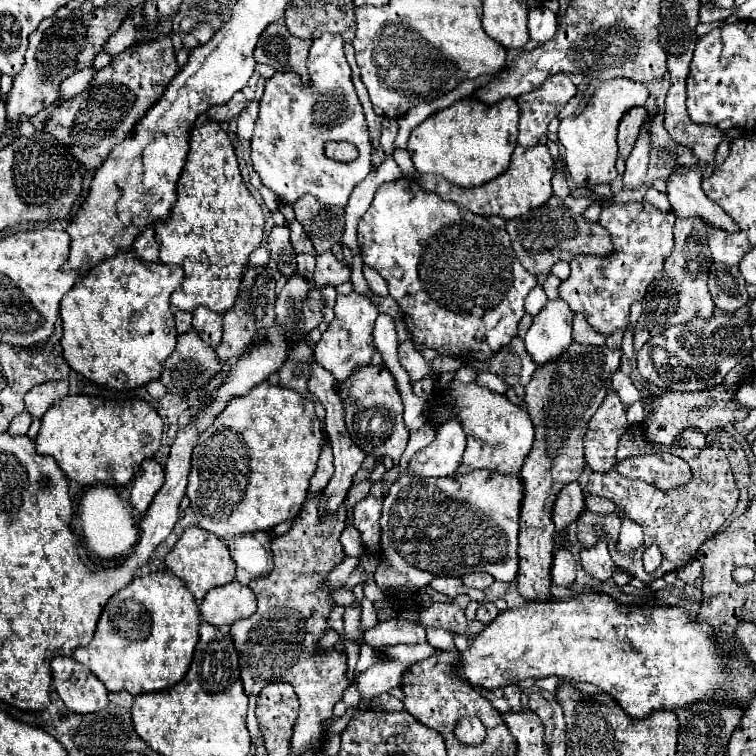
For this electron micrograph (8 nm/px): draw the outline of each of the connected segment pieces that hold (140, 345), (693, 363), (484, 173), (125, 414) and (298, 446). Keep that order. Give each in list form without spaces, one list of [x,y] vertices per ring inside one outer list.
[[[126,251],[114,259],[98,263],[60,301],[60,319],[64,329],[60,347],[64,361],[76,373],[112,391],[128,391],[160,379],[164,363],[176,347],[178,333],[174,325],[174,313],[170,309],[170,295],[178,285],[182,285],[182,279],[184,271],[180,267],[164,263],[142,263],[134,251]]]
[[[714,313],[710,319],[690,319],[688,323],[678,323],[676,327],[668,327],[666,331],[652,335],[642,349],[636,353],[638,361],[638,373],[652,385],[668,391],[702,391],[712,389],[724,381],[728,371],[732,371],[746,355],[750,355],[754,349],[752,337],[750,337],[750,323],[742,321],[728,313]]]
[[[460,99],[452,103],[450,107],[436,111],[430,115],[424,123],[420,123],[408,139],[408,153],[414,161],[414,167],[418,173],[434,173],[444,179],[448,179],[454,185],[460,187],[476,187],[492,181],[494,177],[502,175],[508,169],[510,155],[516,147],[516,133],[518,133],[518,119],[520,119],[520,109],[516,105],[516,99],[502,99],[494,105],[486,105],[478,99]]]
[[[66,395],[66,399],[54,403],[54,407],[42,417],[42,427],[36,437],[36,453],[54,457],[66,479],[78,481],[84,487],[98,483],[124,487],[134,479],[130,503],[140,515],[144,515],[164,483],[162,465],[150,459],[160,447],[162,427],[162,419],[146,401],[132,399],[116,403],[102,397]]]
[[[264,381],[254,387],[250,395],[232,399],[214,425],[200,435],[198,447],[194,447],[186,495],[190,499],[190,509],[198,519],[198,527],[214,533],[220,539],[230,539],[234,535],[268,531],[282,521],[294,519],[306,499],[320,449],[322,431],[314,413],[314,403],[308,403],[300,393],[280,385],[274,387]]]

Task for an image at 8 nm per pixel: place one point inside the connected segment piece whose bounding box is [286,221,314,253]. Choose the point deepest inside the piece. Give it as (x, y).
(299, 239)

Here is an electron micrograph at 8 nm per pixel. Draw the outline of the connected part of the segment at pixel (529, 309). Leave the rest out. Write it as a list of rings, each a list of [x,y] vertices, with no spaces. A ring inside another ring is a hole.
[[[534,287],[534,291],[530,291],[530,295],[526,297],[526,313],[530,313],[532,317],[534,315],[538,315],[538,311],[546,305],[546,301],[548,301],[548,297],[546,297],[546,293],[544,293],[544,289],[542,287]]]

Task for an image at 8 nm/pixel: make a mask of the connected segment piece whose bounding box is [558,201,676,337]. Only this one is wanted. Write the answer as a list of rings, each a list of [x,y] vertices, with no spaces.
[[[646,201],[604,205],[600,223],[610,231],[616,251],[608,257],[579,255],[586,257],[575,258],[570,263],[570,277],[558,287],[560,297],[570,305],[574,313],[584,315],[594,331],[606,337],[618,329],[626,329],[630,323],[630,305],[644,297],[648,283],[662,271],[664,259],[674,247],[674,221],[676,215],[672,211],[660,211]]]

